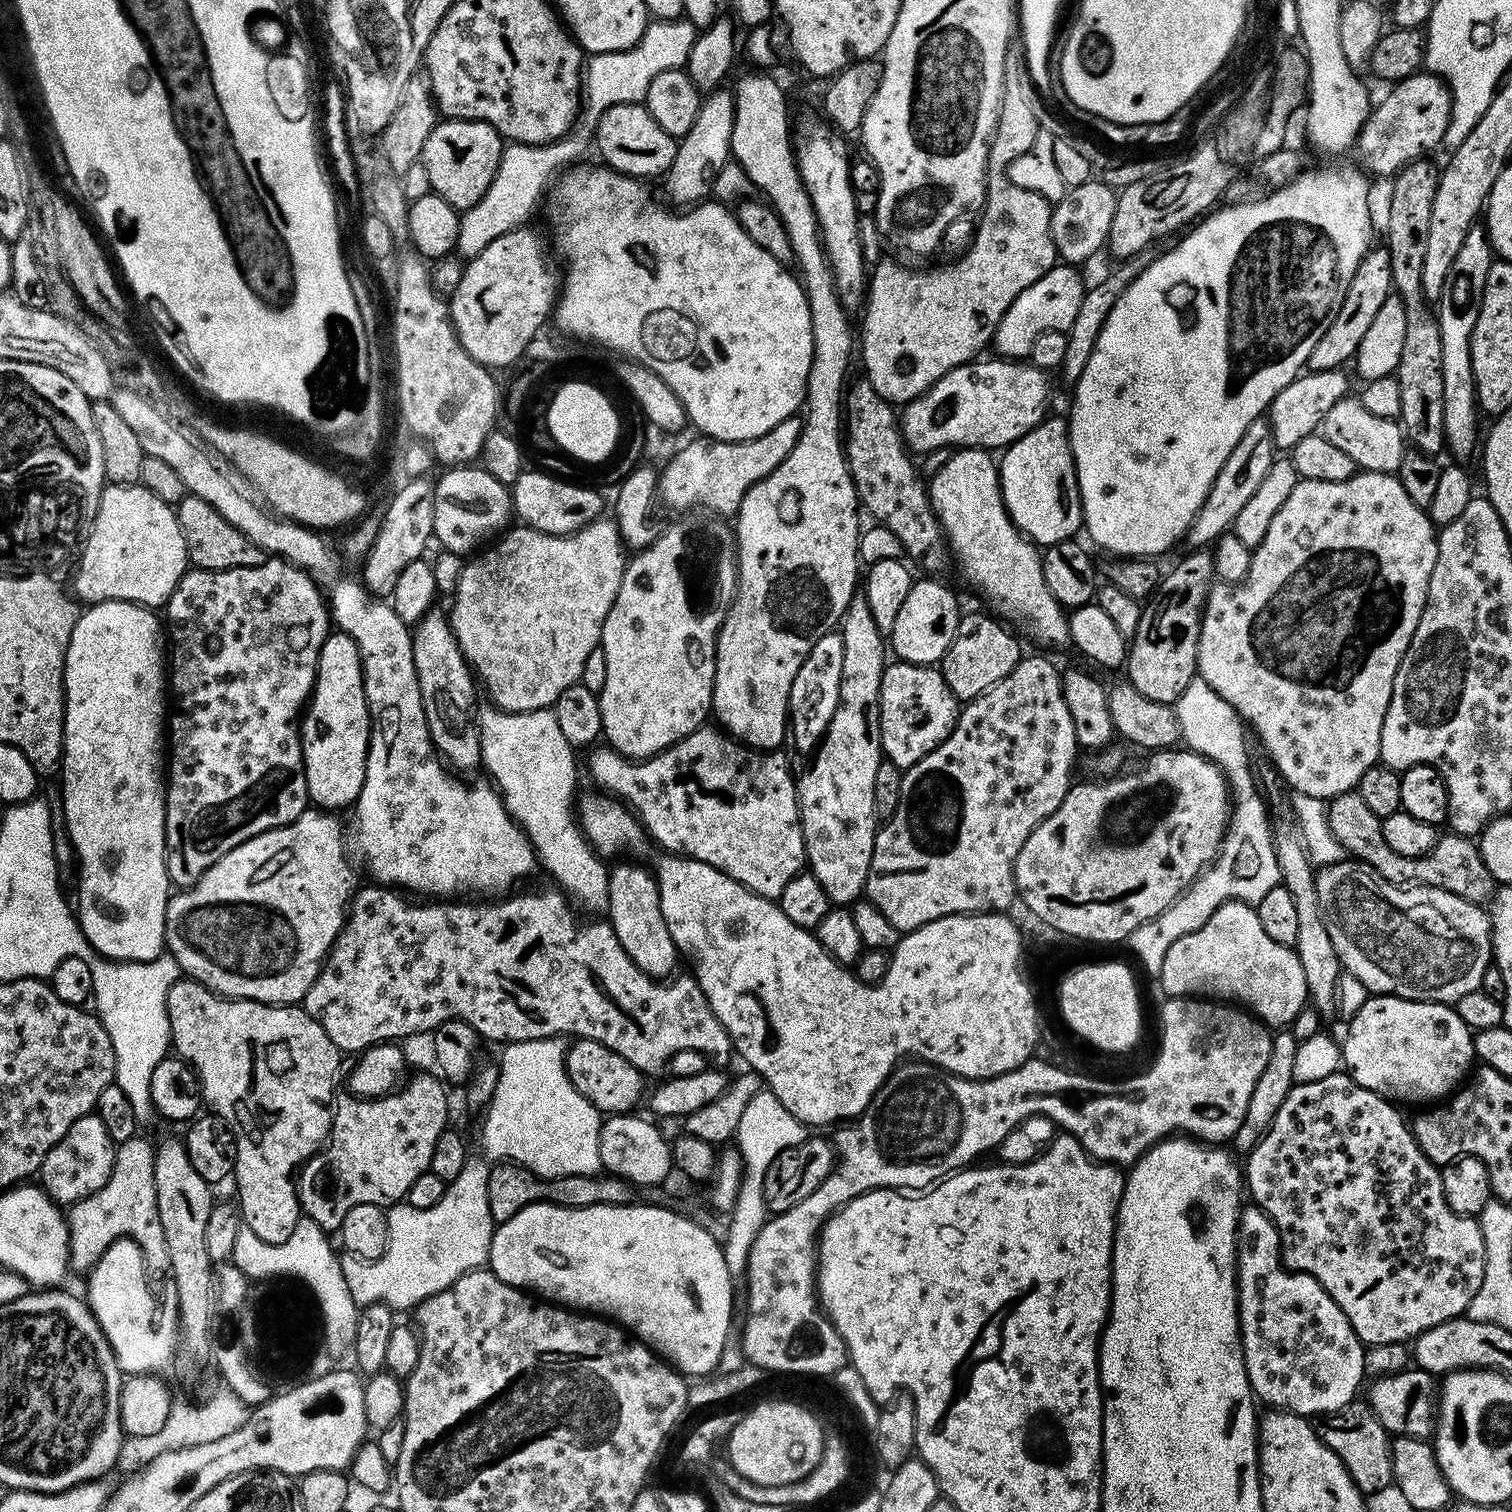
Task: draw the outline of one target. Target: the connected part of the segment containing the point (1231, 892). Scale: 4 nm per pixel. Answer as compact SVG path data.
M1195 679L1182 690L1182 698L1174 705L1180 734L1191 751L1214 762L1224 773L1230 789L1230 827L1224 834L1215 860L1196 877L1194 883L1181 893L1162 914L1136 927L1130 934L1128 946L1138 954L1152 977L1159 977L1166 951L1178 938L1193 933L1209 921L1219 905L1231 898L1256 905L1280 884L1275 837L1272 835L1264 800L1256 796L1256 776L1244 741L1245 723L1236 709L1226 702L1202 679Z

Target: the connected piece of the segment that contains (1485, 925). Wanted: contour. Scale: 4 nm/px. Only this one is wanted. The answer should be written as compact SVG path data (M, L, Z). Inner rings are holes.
M1355 858L1323 865L1316 872L1316 889L1322 918L1330 933L1330 942L1334 942L1341 969L1358 978L1369 993L1452 1006L1462 994L1475 992L1483 985L1480 983L1484 980L1484 964L1491 965L1494 957L1492 922L1481 905L1468 904L1446 890L1391 884L1371 866Z

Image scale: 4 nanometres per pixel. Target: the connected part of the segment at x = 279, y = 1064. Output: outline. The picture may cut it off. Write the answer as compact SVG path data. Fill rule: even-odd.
M181 978L174 981L170 986L168 997L166 998L166 1010L168 1011L170 1030L172 1031L171 1047L175 1051L177 1048L180 1051L177 1053L192 1065L196 1075L200 1078L202 1096L206 1101L207 1107L209 1104L212 1107L209 1109L215 1115L219 1116L221 1120L227 1122L228 1129L232 1131L236 1139L234 1181L236 1180L236 1192L240 1195L240 1200L238 1199L238 1211L243 1225L258 1234L258 1238L262 1238L263 1242L272 1244L286 1242L295 1228L296 1221L302 1216L298 1184L294 1179L297 1175L296 1167L303 1160L310 1159L319 1148L321 1151L322 1145L327 1141L332 1131L332 1107L334 1104L334 1093L337 1091L337 1089L335 1090L336 1071L339 1070L340 1059L342 1059L340 1049L334 1046L334 1042L330 1042L326 1030L322 1030L322 1026L318 1026L318 1022L314 1022L314 1018L310 1018L310 1014L305 1012L303 1007L273 1006L270 1004L260 1004L256 1000L225 998L219 996L216 992L211 992L206 986L202 986L196 980Z

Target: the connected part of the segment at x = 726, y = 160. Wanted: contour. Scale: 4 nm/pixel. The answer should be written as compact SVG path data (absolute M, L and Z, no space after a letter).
M724 91L709 92L703 97L694 126L690 126L685 136L679 137L674 162L666 173L668 196L673 205L695 206L707 201L713 195L717 174L730 163L736 101L731 91Z

